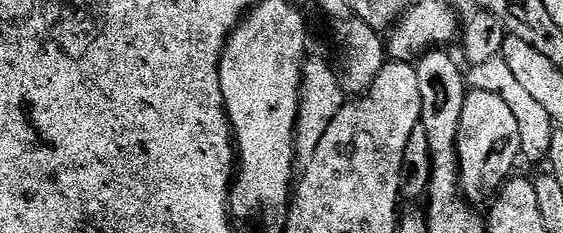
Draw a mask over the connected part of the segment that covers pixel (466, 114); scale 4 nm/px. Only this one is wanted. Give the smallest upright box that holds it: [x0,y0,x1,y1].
[457,88,522,203]

